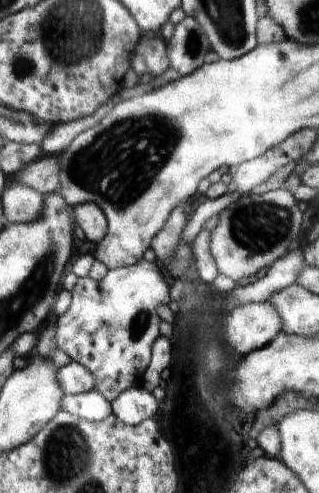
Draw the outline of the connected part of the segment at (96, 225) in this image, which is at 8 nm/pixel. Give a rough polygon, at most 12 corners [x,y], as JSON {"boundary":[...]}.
{"boundary":[[80,204],[74,216],[88,240],[104,242],[110,222],[98,204]]}

